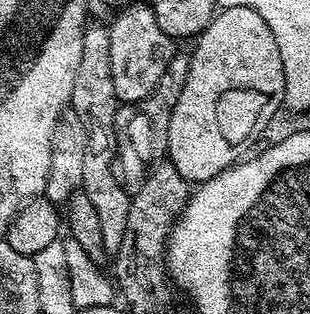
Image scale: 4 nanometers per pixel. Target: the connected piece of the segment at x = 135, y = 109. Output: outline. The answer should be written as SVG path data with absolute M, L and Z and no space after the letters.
M183 51L176 52L169 67L165 67L165 75L161 75L157 87L153 87L146 99L120 104L115 116L115 139L120 150L127 149L129 156L146 163L158 163L167 157L169 119L173 119L173 107L177 107L177 98L181 96L181 87L185 87L190 66L190 56Z

